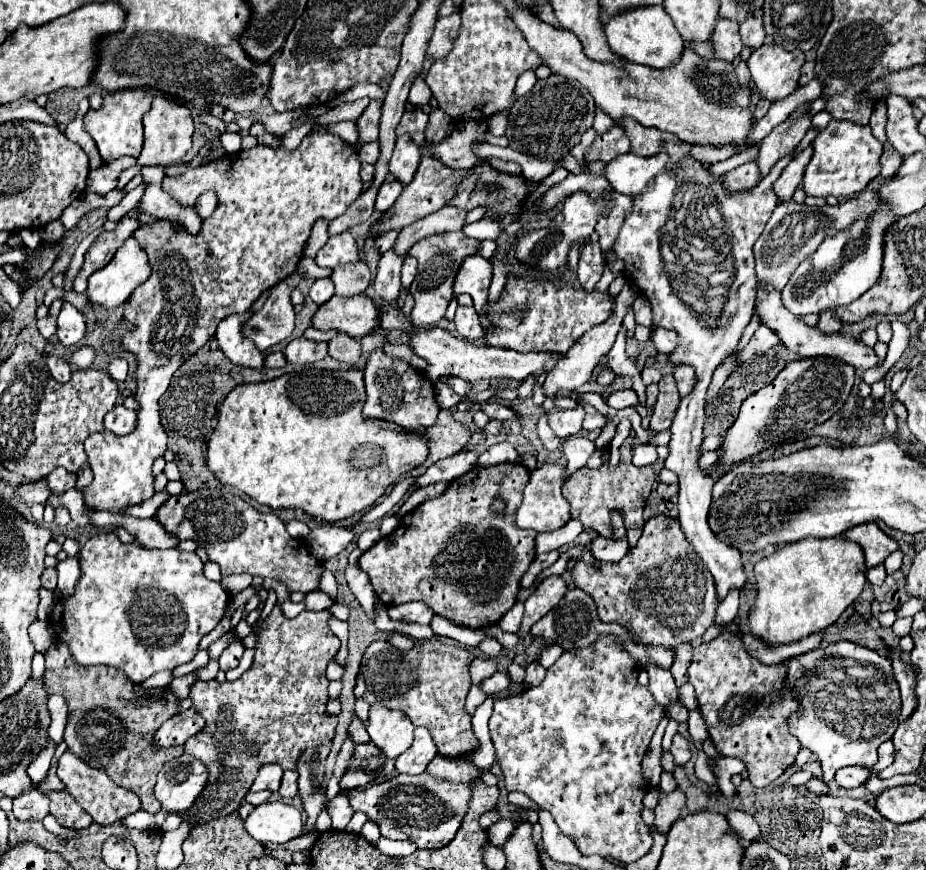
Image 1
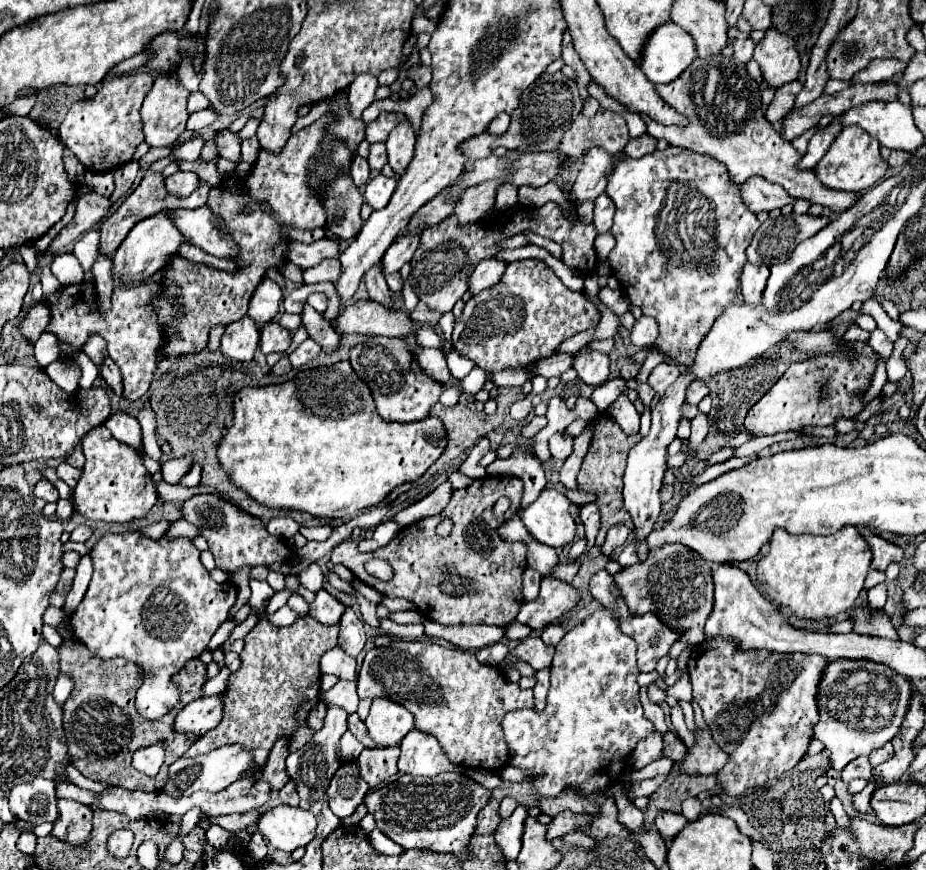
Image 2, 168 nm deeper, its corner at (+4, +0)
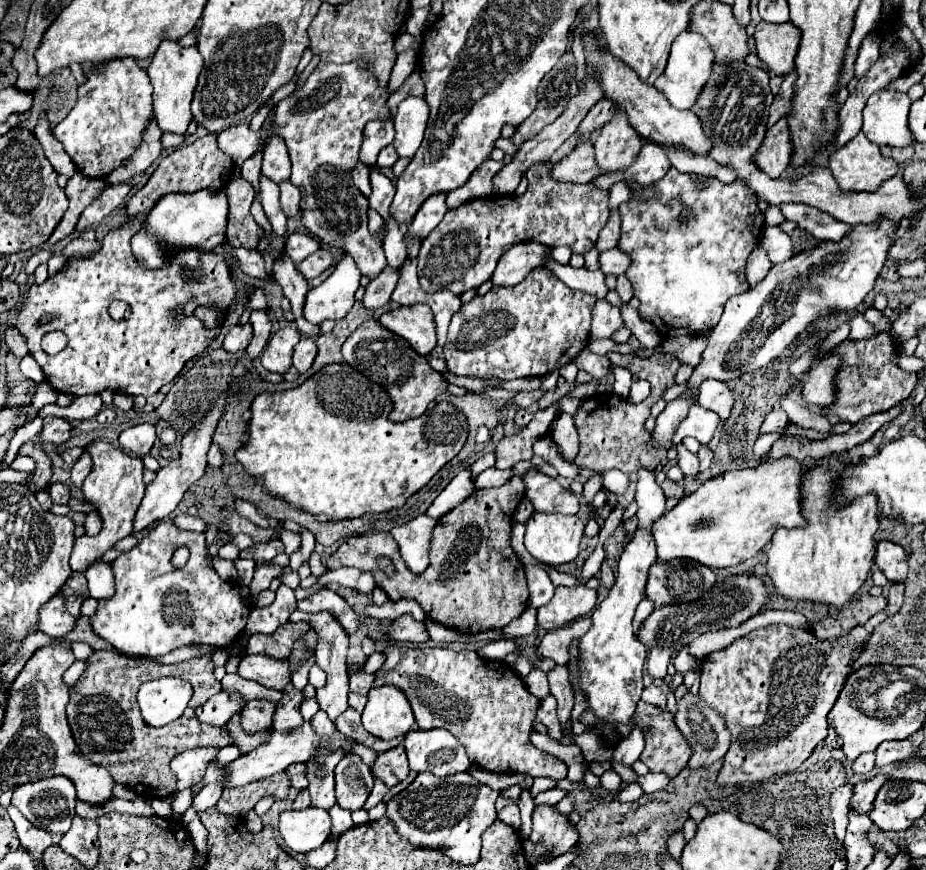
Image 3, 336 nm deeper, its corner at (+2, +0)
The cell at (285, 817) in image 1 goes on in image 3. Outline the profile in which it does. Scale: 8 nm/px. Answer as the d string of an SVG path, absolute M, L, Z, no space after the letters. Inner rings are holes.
M307 807L279 815L279 835L293 853L307 853L321 847L331 833L331 817L325 809Z

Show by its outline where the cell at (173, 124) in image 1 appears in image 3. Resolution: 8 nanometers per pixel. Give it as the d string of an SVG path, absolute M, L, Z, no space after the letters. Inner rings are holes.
M163 41L153 55L153 61L147 69L151 85L153 85L153 113L159 129L163 133L185 133L193 115L191 101L193 91L197 87L199 73L203 69L203 57L197 47L181 47L175 41Z

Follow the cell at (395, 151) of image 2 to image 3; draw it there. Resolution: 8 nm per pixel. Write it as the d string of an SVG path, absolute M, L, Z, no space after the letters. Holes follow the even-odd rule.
M407 97L405 101L399 103L395 113L395 141L393 141L393 147L399 157L411 159L417 153L423 141L427 117L429 107L425 99Z

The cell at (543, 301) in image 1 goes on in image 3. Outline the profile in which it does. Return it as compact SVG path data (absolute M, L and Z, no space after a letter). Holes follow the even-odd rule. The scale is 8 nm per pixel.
M533 269L519 285L515 287L491 287L485 295L475 297L455 313L449 323L447 343L443 355L447 359L447 369L453 375L467 375L479 379L517 379L517 377L543 377L549 371L555 371L571 363L577 353L587 345L591 313L595 307L595 297L583 291L575 291L559 281L549 269Z

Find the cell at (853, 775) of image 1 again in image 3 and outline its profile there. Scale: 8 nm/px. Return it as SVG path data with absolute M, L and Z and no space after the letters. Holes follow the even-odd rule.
M863 753L853 761L853 773L855 775L865 775L875 767L875 755L873 753Z

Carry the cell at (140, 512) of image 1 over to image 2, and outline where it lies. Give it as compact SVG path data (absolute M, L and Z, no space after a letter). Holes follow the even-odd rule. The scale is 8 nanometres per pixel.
M193 465L191 471L185 475L185 479L181 479L181 485L195 487L195 485L199 485L199 481L201 481L201 467L199 465Z

